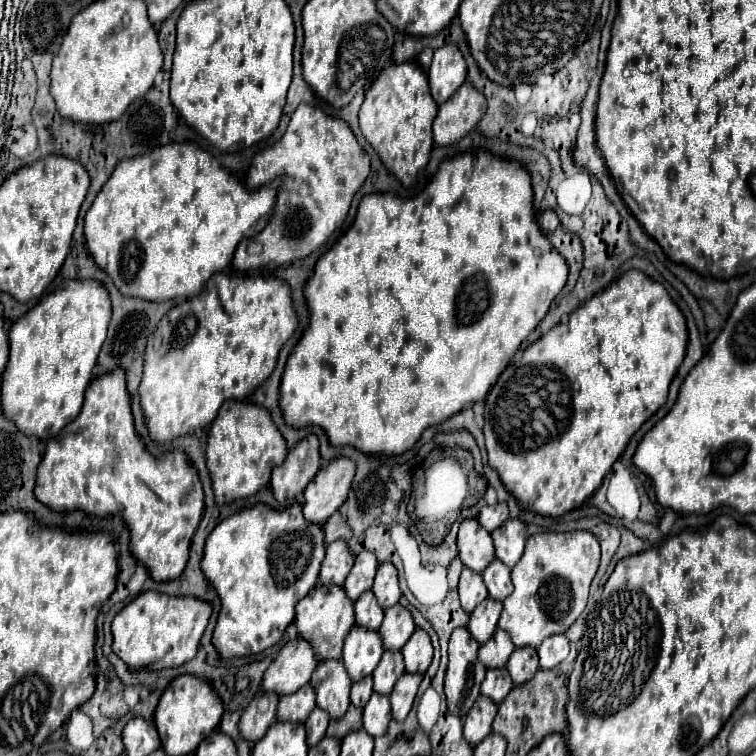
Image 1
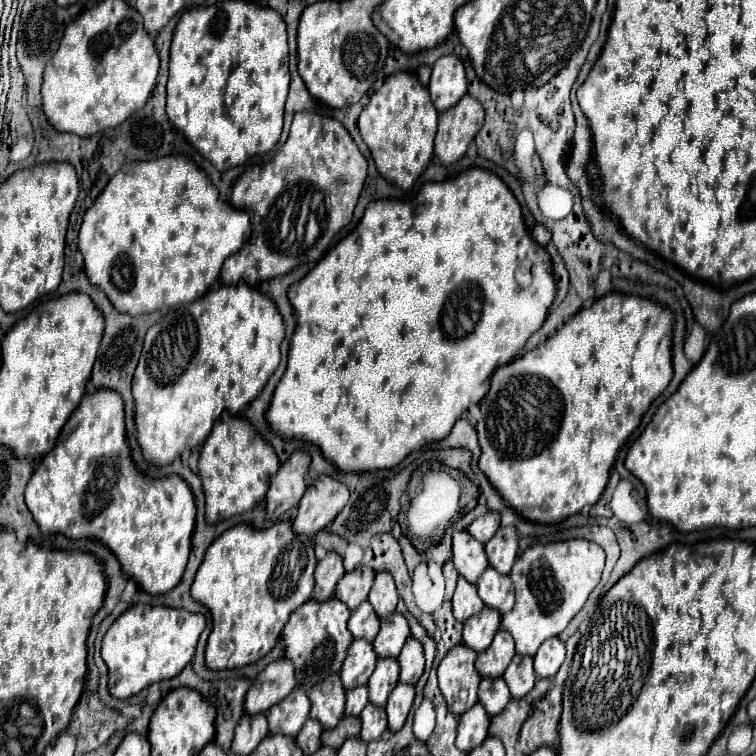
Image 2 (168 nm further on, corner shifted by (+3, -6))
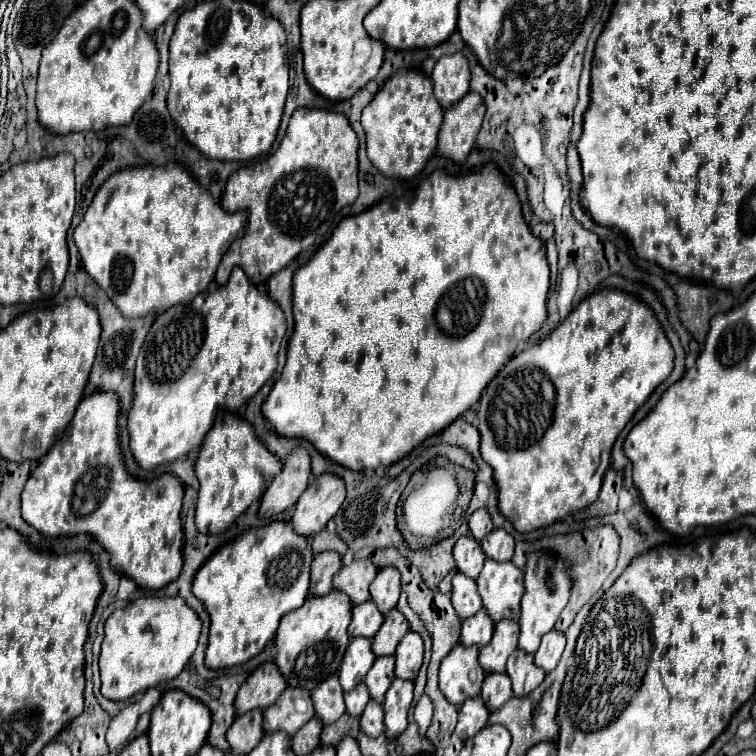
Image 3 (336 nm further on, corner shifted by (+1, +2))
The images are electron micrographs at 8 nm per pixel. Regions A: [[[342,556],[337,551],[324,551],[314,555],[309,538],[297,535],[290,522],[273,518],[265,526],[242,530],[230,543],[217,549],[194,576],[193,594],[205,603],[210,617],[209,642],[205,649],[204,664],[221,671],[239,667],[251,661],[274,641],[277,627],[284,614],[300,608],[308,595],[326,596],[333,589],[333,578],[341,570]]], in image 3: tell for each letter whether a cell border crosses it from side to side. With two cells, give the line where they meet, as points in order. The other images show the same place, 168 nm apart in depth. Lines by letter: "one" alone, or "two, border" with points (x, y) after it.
A: two, border (314, 555), (309, 569), (309, 593)

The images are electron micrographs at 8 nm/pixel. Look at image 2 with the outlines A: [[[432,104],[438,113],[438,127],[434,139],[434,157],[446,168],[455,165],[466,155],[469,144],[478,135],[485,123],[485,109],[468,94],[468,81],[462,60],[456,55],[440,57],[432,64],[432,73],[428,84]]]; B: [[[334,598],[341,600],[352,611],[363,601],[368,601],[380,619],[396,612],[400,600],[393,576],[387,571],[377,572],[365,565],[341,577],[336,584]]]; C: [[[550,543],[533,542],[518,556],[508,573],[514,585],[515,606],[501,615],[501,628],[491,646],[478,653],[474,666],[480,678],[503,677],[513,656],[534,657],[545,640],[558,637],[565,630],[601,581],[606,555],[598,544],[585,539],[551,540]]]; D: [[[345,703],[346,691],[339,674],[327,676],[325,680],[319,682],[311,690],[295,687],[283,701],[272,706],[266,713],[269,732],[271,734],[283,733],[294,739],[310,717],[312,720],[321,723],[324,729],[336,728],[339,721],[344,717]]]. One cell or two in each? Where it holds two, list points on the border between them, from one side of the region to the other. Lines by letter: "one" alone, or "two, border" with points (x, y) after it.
A: two, border (467, 92), (457, 103), (438, 114)
B: two, border (377, 572), (367, 594), (368, 600)
C: two, border (500, 628), (505, 629), (511, 635), (516, 654)
D: two, border (308, 690), (307, 696), (311, 701), (309, 717)

